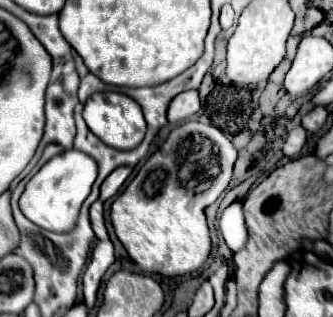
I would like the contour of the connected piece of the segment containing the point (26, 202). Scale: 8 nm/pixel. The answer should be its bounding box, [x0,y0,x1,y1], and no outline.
[19,149,97,233]

